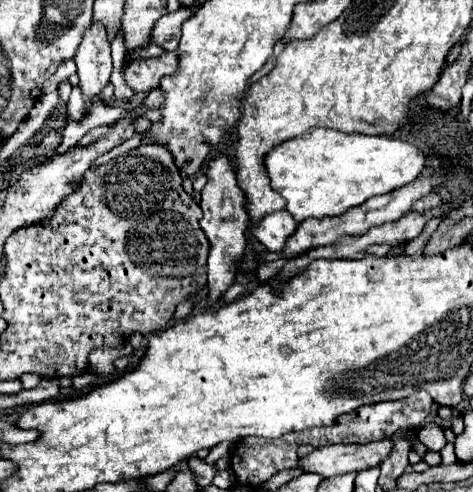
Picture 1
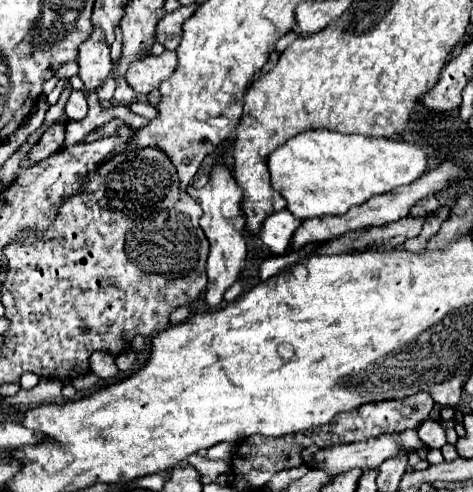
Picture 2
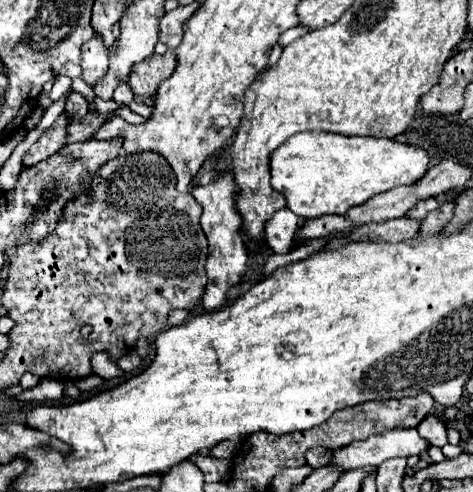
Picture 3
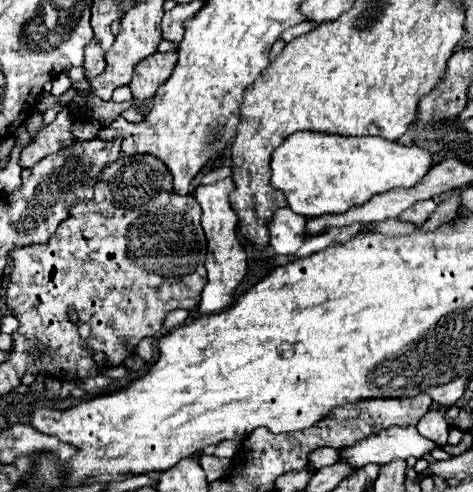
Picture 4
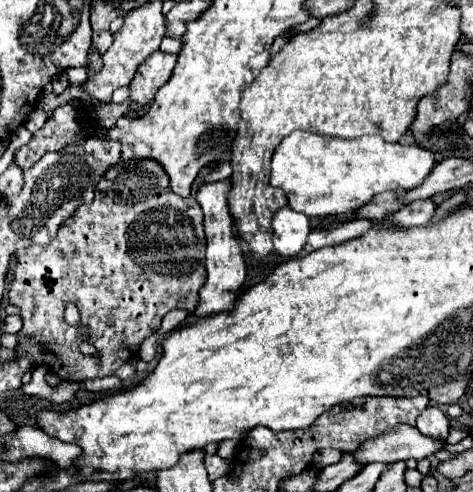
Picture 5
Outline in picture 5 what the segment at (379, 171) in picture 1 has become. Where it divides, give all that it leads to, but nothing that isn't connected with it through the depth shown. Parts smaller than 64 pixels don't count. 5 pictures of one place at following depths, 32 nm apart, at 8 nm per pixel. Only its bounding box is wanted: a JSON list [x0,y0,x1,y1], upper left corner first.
[270,130,434,218]

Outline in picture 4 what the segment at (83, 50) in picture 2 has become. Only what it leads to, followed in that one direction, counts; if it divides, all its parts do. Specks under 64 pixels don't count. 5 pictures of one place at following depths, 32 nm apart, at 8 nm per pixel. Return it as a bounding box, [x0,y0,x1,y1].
[84,40,106,80]

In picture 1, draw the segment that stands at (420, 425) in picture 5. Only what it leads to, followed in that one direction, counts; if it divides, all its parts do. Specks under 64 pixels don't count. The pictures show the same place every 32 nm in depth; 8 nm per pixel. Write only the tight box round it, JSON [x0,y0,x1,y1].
[418,424,446,452]

